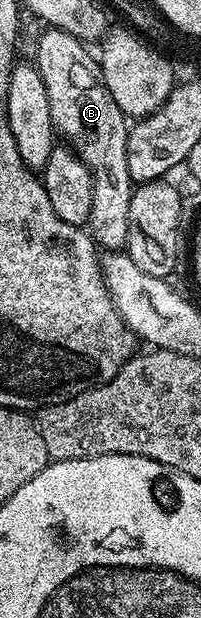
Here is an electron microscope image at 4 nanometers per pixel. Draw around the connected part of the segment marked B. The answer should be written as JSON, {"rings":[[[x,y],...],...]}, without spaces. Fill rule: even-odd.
{"rings":[[[54,28],[44,29],[35,48],[34,65],[39,68],[41,80],[45,80],[45,90],[49,92],[49,116],[53,116],[56,135],[66,145],[75,151],[76,156],[91,170],[93,184],[93,208],[89,233],[100,247],[111,252],[119,252],[127,245],[129,236],[129,204],[133,183],[129,176],[127,163],[127,131],[129,119],[117,108],[117,100],[109,96],[109,88],[105,88],[103,70],[99,66],[99,59],[94,53],[90,54],[88,47],[79,42],[69,32]]]}

